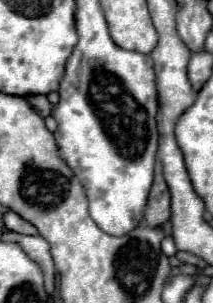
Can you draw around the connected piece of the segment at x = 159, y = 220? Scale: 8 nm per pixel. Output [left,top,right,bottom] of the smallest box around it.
[145,161,171,227]

